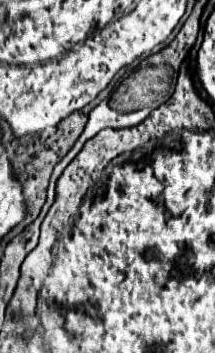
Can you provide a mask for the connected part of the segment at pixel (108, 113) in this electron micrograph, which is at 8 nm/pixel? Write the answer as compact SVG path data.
M101 101L101 103L89 113L89 123L87 123L85 131L81 133L81 137L79 137L79 141L77 141L77 145L75 145L75 149L67 155L67 159L71 159L73 153L75 153L77 149L81 149L81 145L83 145L87 139L91 139L93 135L97 135L101 129L123 129L123 127L133 127L133 125L141 123L147 115L143 115L143 113L141 113L141 115L135 115L135 121L129 119L129 117L131 117L131 115L127 115L127 119L125 119L125 113L119 113L119 111L111 109L107 101Z

